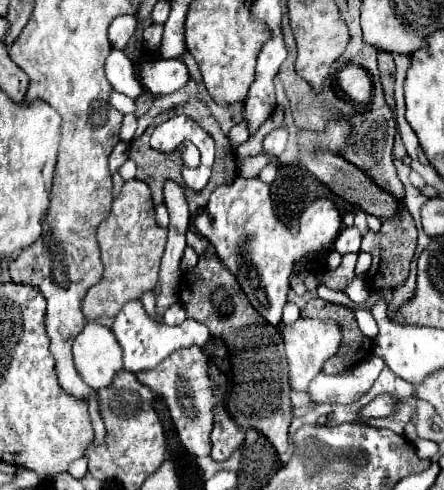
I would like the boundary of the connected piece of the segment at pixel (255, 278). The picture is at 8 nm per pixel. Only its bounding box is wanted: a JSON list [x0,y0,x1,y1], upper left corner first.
[196,176,342,326]

